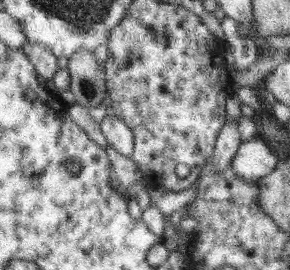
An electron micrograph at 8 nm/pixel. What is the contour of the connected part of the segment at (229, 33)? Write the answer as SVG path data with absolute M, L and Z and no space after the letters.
M230 17L221 20L221 28L225 37L228 61L235 70L246 70L259 56L258 45L252 36L241 36L239 24Z

